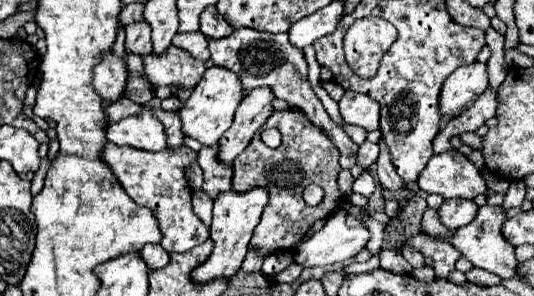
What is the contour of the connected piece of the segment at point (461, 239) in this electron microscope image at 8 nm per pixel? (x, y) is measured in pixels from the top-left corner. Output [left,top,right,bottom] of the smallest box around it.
[448,205,518,279]

